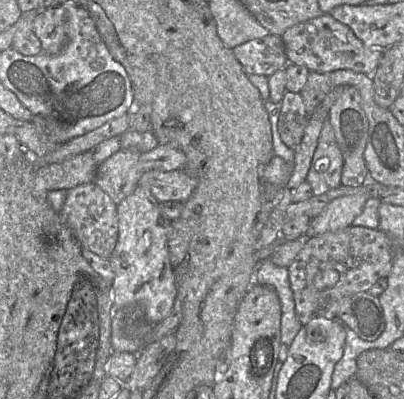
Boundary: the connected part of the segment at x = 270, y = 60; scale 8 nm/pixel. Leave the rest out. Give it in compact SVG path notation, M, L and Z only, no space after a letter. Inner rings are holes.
M268 34L247 41L233 48L232 51L247 75L269 77L289 64L283 40L277 35Z

